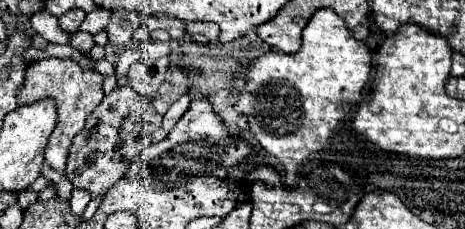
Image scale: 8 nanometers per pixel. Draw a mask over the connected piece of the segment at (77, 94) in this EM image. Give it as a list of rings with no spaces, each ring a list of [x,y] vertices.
[[[42,59],[42,61],[32,61],[26,67],[24,73],[24,83],[20,85],[16,99],[18,105],[32,105],[42,99],[54,99],[56,101],[56,111],[58,111],[58,123],[56,129],[50,135],[44,161],[58,173],[66,173],[66,155],[72,145],[74,135],[84,127],[86,117],[100,105],[104,91],[102,91],[104,75],[96,71],[86,71],[82,69],[76,61],[72,59]]]

